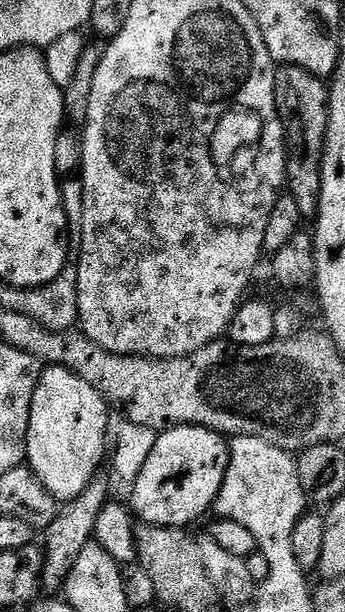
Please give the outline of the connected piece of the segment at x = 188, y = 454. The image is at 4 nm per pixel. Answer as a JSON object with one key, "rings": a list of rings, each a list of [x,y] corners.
{"rings":[[[173,427],[162,432],[149,461],[145,461],[145,469],[130,488],[130,510],[152,527],[190,528],[190,523],[214,508],[225,481],[228,458],[228,440],[208,427]]]}

